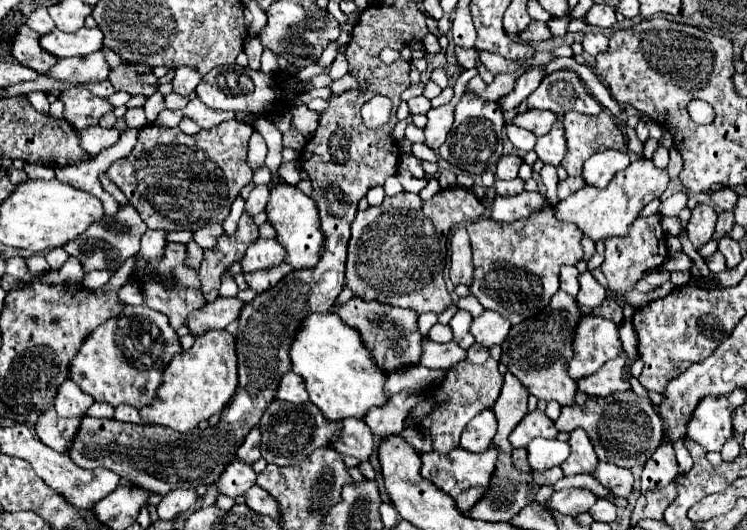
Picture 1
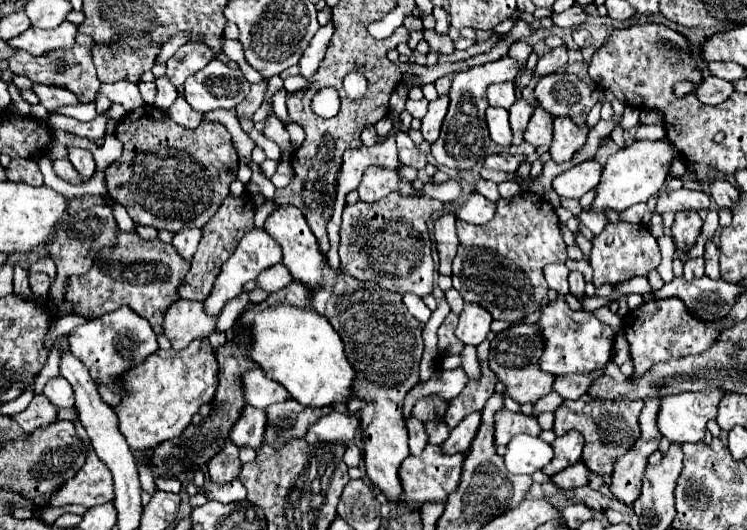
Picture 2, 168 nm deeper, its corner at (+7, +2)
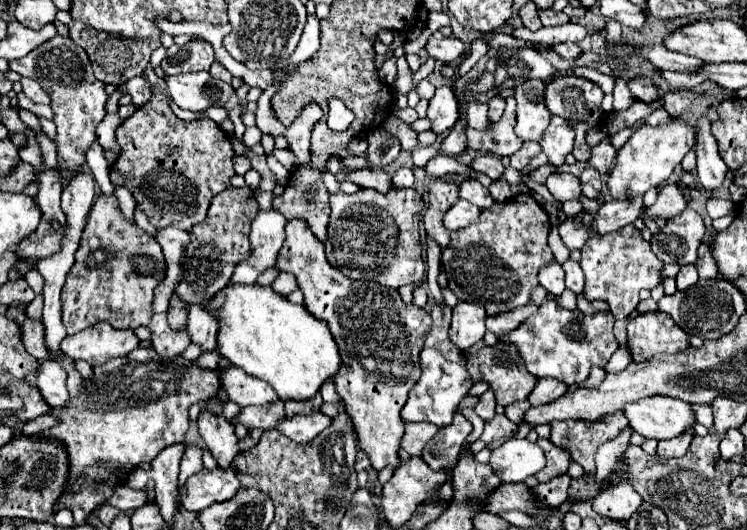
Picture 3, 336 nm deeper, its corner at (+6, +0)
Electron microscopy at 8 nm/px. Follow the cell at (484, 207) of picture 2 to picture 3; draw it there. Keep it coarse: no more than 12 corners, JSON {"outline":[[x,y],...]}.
{"outline":[[458,199],[444,215],[450,231],[468,227],[482,209]]}

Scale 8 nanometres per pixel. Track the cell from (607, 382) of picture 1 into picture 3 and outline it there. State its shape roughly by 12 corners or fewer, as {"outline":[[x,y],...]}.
{"outline":[[540,379],[528,401],[532,407],[548,405],[568,387],[556,379]]}

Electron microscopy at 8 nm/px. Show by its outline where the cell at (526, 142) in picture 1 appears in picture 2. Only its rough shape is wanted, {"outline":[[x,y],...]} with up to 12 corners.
{"outline":[[487,107],[489,135],[497,145],[511,145],[507,109]]}

